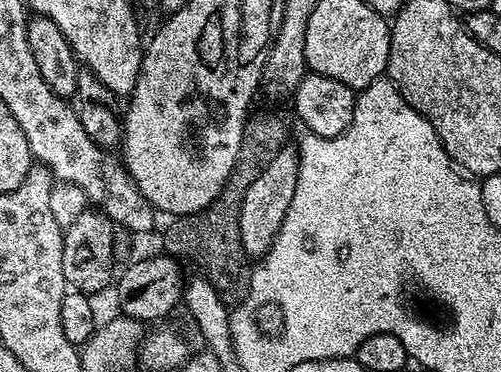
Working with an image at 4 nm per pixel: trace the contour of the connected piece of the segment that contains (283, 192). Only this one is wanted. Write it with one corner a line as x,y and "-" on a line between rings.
297,146
282,147
268,165
264,165
264,173
248,185
248,193
244,193
244,201
240,205
238,218
238,242
247,256
261,257
270,250
280,233
280,225
288,213
288,205
292,205
292,193
296,193
296,177
298,176

